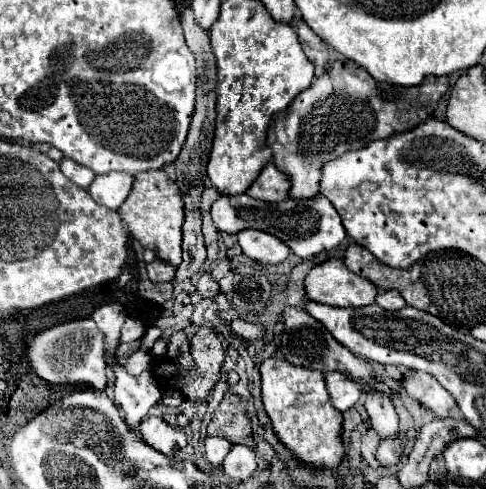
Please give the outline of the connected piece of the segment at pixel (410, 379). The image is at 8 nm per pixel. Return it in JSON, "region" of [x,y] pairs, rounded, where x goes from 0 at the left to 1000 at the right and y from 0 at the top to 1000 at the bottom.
{"region":[[[837,759],[829,767],[829,796],[846,816],[883,836],[895,857],[912,857],[924,849],[928,832],[940,828],[928,804],[916,800],[891,767],[870,759]]]}

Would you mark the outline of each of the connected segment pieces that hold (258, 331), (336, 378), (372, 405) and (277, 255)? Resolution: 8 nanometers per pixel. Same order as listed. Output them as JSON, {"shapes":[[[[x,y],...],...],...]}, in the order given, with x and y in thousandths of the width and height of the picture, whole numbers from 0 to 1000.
{"shapes":[[[[479,652],[479,656],[475,656],[475,673],[479,673],[492,689],[500,689],[500,693],[533,693],[533,689],[541,689],[541,681],[545,681],[545,673],[541,673],[537,665],[512,665],[512,661],[504,661],[500,652]]],[[[673,763],[669,787],[681,808],[681,828],[702,845],[722,836],[743,808],[743,796],[735,796],[735,787],[718,779],[718,771],[702,771],[698,763]]],[[[755,812],[751,820],[755,845],[759,845],[759,861],[763,861],[763,877],[784,894],[817,894],[821,890],[821,853],[817,840],[809,832],[809,824],[796,816],[780,816],[780,812]]],[[[496,472],[488,485],[500,517],[537,542],[574,542],[595,521],[595,509],[586,509],[586,497],[570,493],[570,485],[553,476]]]]}

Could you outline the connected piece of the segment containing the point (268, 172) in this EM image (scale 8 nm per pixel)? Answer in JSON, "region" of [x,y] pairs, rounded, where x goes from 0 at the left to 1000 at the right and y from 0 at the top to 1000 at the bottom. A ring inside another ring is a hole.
{"region":[[[549,333],[508,395],[537,411],[562,415],[562,411],[578,411],[578,407],[595,403],[595,387],[599,387],[595,374],[599,374],[595,362],[586,354],[578,354],[566,342],[566,333]]]}

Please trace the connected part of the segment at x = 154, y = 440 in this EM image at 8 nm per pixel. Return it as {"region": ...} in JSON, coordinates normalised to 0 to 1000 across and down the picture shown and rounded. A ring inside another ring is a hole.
{"region":[[[298,853],[286,869],[286,885],[307,910],[315,910],[315,918],[340,930],[356,930],[381,910],[381,881],[348,869],[331,853]]]}

